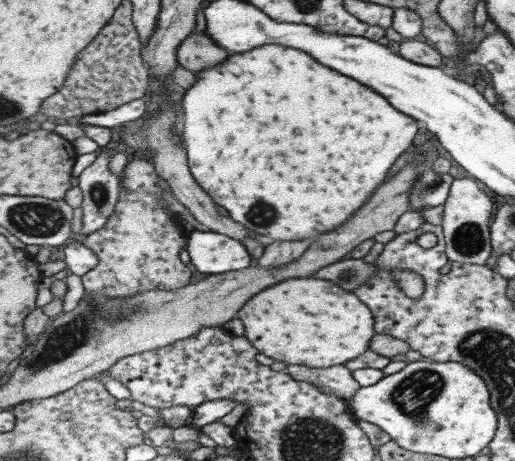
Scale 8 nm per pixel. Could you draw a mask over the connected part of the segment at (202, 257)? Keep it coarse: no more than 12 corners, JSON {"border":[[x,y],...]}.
{"border":[[189,233],[188,254],[205,275],[251,264],[236,237]]}

